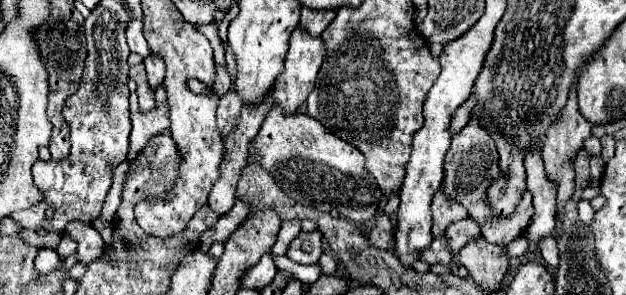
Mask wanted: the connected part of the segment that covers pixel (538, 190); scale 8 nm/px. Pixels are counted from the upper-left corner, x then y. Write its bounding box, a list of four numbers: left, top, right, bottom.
[524,148,556,244]

